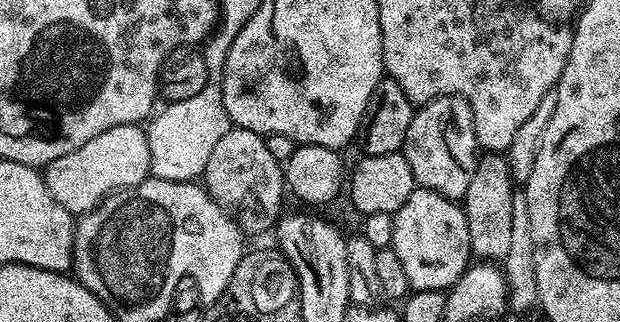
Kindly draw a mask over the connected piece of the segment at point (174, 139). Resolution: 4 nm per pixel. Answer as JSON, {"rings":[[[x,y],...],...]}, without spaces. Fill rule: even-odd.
{"rings":[[[207,68],[207,83],[199,93],[193,96],[193,98],[182,99],[178,101],[171,101],[168,104],[165,104],[164,109],[160,110],[149,120],[147,124],[145,133],[147,135],[147,143],[150,145],[150,159],[151,159],[151,176],[166,179],[167,181],[194,181],[197,180],[200,176],[203,176],[205,167],[208,165],[208,160],[214,150],[214,146],[226,135],[226,133],[232,128],[231,121],[229,116],[226,115],[225,104],[222,103],[222,79],[224,76],[219,77],[210,77],[212,76],[212,68]]]}

